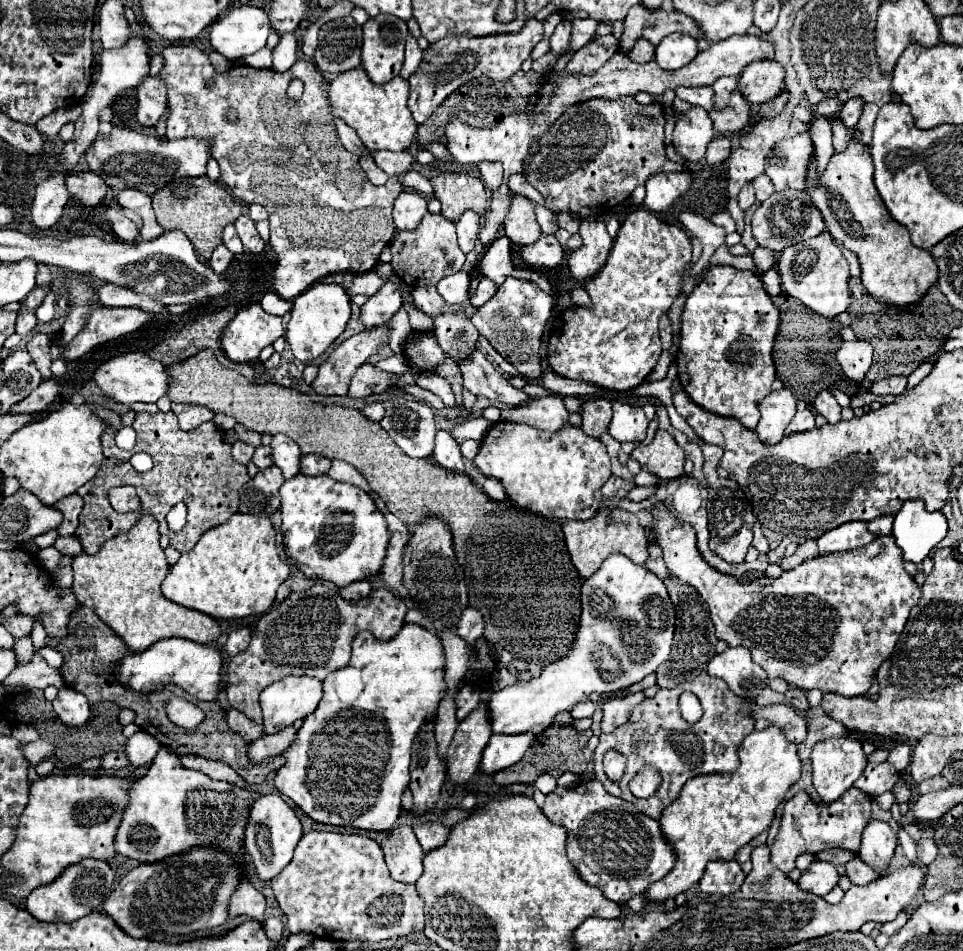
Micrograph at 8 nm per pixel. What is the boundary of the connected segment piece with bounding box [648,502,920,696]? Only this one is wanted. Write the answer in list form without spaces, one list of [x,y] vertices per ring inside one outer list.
[[[658,502],[650,512],[652,526],[648,530],[652,532],[654,542],[662,548],[670,574],[680,582],[690,584],[704,598],[710,608],[718,640],[728,642],[728,646],[746,646],[752,652],[754,662],[764,668],[770,680],[782,678],[790,686],[802,690],[818,688],[840,696],[864,696],[870,688],[872,674],[894,650],[910,610],[920,600],[920,588],[904,570],[902,554],[898,554],[898,546],[892,536],[880,536],[872,544],[856,550],[816,556],[788,572],[782,572],[780,578],[764,576],[752,582],[738,582],[734,576],[708,566],[704,558],[700,558],[700,550],[696,548],[696,530],[690,524],[680,524],[680,520],[668,512],[666,504]]]

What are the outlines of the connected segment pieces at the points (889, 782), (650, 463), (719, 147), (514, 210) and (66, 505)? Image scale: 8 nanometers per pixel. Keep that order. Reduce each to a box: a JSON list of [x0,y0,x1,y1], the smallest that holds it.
[[856,762,898,796],[630,430,686,480],[706,136,730,164],[504,196,542,246],[56,494,82,536]]

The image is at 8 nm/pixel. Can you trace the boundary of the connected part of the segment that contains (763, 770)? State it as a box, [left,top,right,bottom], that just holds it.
[644,726,800,902]

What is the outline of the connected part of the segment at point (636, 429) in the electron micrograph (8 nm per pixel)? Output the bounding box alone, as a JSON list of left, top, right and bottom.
[608,402,648,442]

